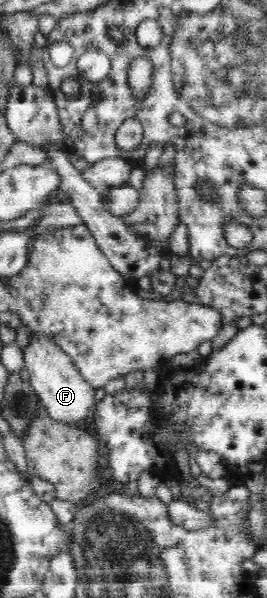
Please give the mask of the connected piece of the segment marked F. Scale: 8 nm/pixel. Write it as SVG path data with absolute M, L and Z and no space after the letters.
M43 332L30 334L30 343L24 350L24 366L29 372L29 382L34 393L52 419L64 423L84 422L90 409L96 405L96 389L79 373L74 360L60 349L56 342Z

